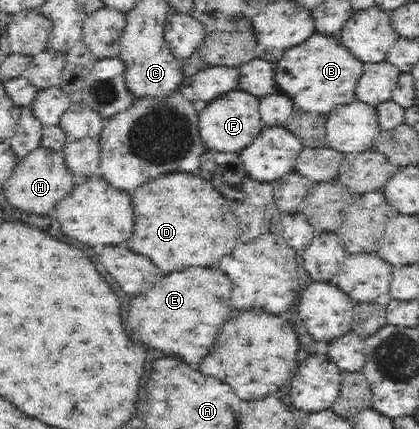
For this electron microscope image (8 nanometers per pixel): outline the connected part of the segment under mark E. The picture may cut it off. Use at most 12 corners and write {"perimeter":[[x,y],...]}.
{"perimeter":[[220,268],[172,272],[130,302],[136,338],[192,370],[228,320]]}

